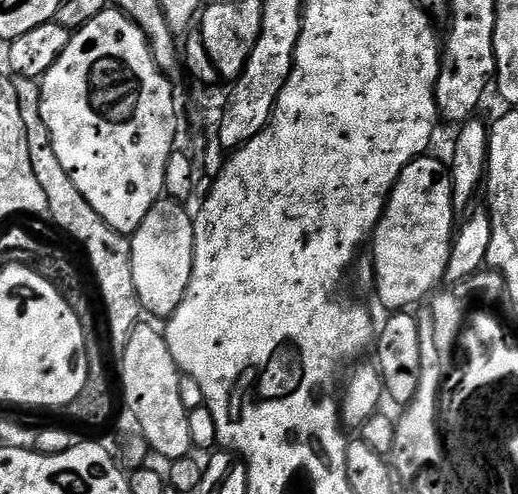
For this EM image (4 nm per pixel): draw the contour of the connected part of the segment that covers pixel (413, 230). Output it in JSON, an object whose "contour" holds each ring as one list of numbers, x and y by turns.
{"contour":[[425,154,410,162,410,166,402,170,398,182,392,187,392,192,388,196,388,205,384,207,382,218,375,232,372,233,370,241,370,249,372,248,370,259,376,270,374,293,376,292,377,298,388,307,388,310,411,309,427,301,437,291,436,283,444,280,444,271,452,253,454,229,457,224,458,215,452,201,449,165,445,161,435,160,432,154]]}

